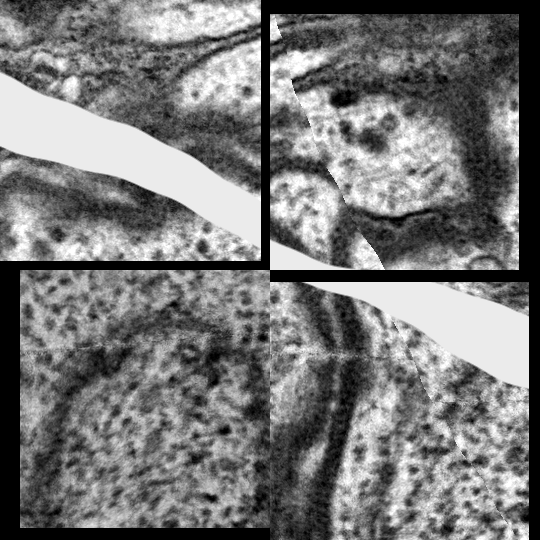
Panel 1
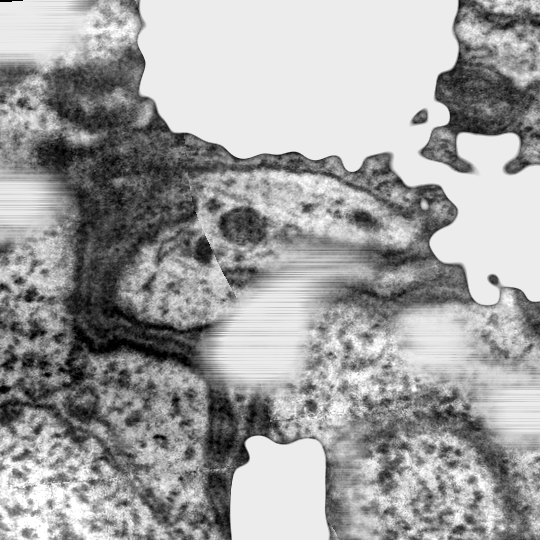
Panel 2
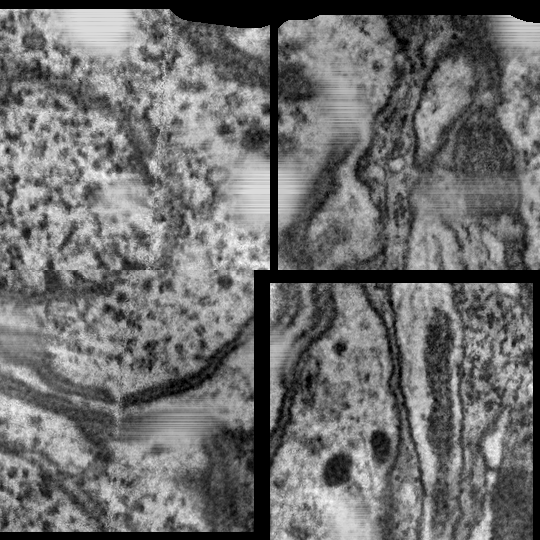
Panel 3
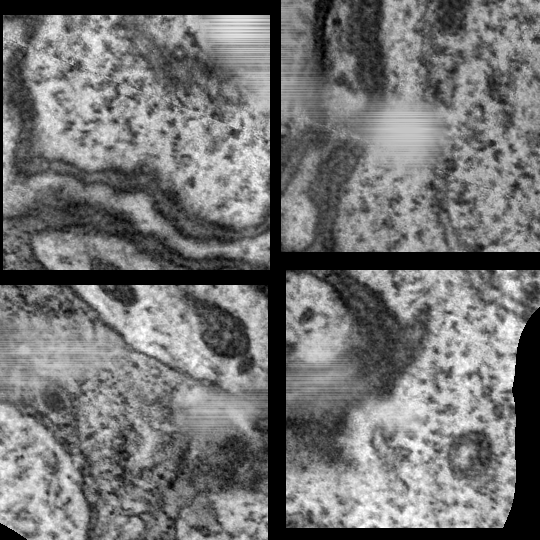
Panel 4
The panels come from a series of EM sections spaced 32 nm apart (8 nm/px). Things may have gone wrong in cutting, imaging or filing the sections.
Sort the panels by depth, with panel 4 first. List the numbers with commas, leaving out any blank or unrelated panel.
4, 2, 1, 3

